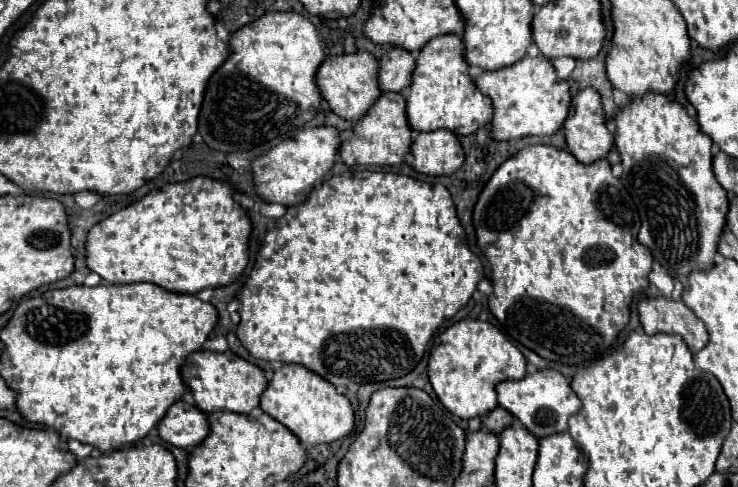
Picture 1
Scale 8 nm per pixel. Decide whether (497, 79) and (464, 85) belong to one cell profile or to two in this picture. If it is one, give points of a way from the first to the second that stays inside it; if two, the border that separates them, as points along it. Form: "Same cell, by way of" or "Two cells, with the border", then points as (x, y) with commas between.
Two cells, with the border (475, 79), (475, 85), (482, 91), (482, 94), (485, 94), (487, 97), (491, 98), (493, 104), (493, 118), (490, 127)

